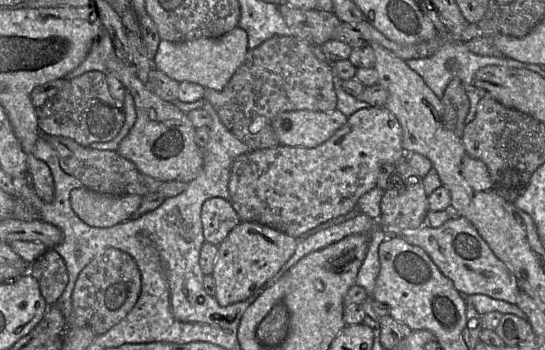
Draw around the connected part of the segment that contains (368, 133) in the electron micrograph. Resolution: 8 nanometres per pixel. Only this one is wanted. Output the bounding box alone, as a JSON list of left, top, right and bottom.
[228,106,404,239]

